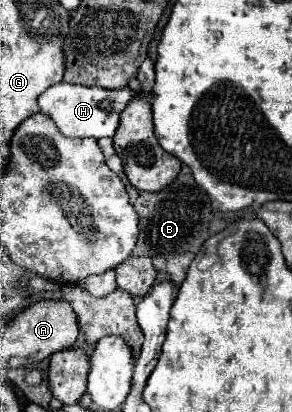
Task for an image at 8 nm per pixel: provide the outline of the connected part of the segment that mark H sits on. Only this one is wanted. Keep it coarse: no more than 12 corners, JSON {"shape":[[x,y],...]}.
{"shape":[[154,68],[138,70],[142,90],[58,82],[40,110],[70,138],[114,136],[126,104],[152,94]]}

